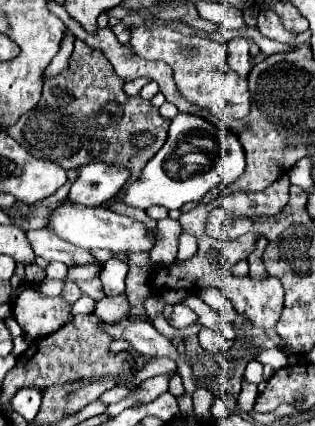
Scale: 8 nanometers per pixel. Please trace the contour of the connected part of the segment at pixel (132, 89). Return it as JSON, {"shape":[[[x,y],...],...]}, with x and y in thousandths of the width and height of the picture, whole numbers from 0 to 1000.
{"shape":[[[432,183],[432,188],[400,192],[400,202],[394,202],[400,225],[438,225],[438,216],[451,211],[451,202],[463,202],[470,192],[476,192],[476,183]]]}

